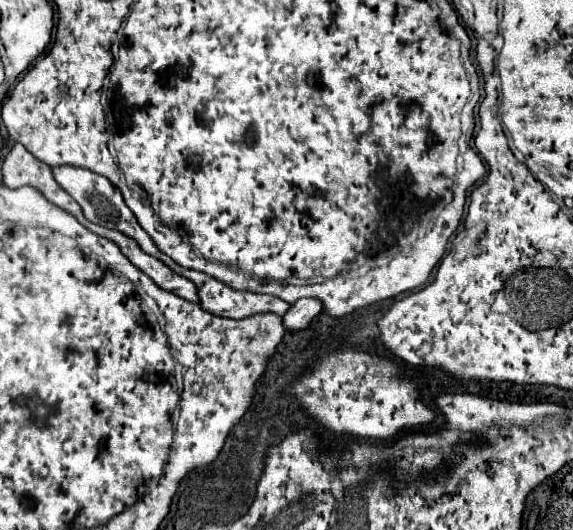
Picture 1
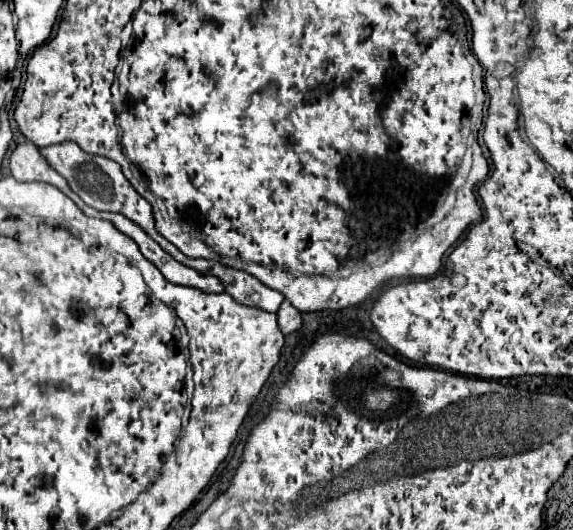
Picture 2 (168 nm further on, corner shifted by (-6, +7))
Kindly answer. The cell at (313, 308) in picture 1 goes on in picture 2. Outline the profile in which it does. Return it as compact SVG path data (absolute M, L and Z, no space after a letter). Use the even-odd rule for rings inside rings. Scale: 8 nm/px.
M283 301L283 305L281 305L281 309L277 311L277 315L279 315L281 331L283 331L285 335L297 331L297 329L303 325L303 317L301 317L301 313L299 313L289 301Z

